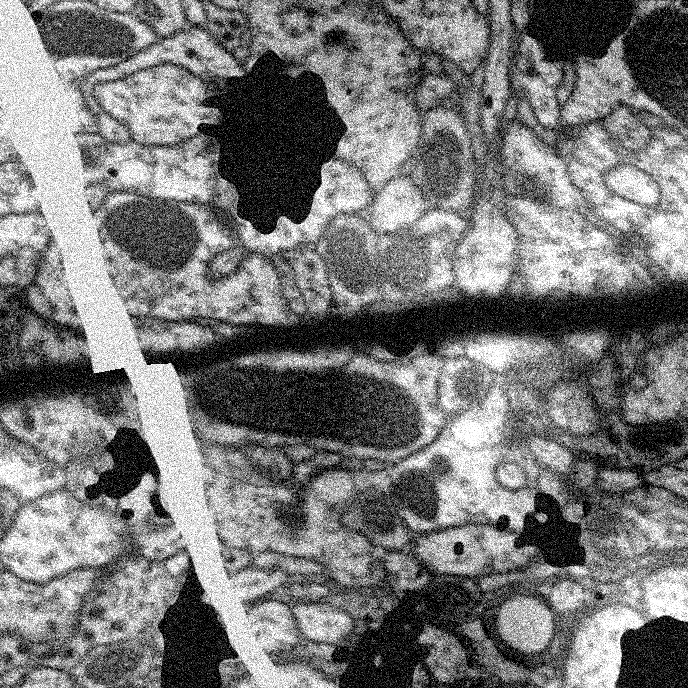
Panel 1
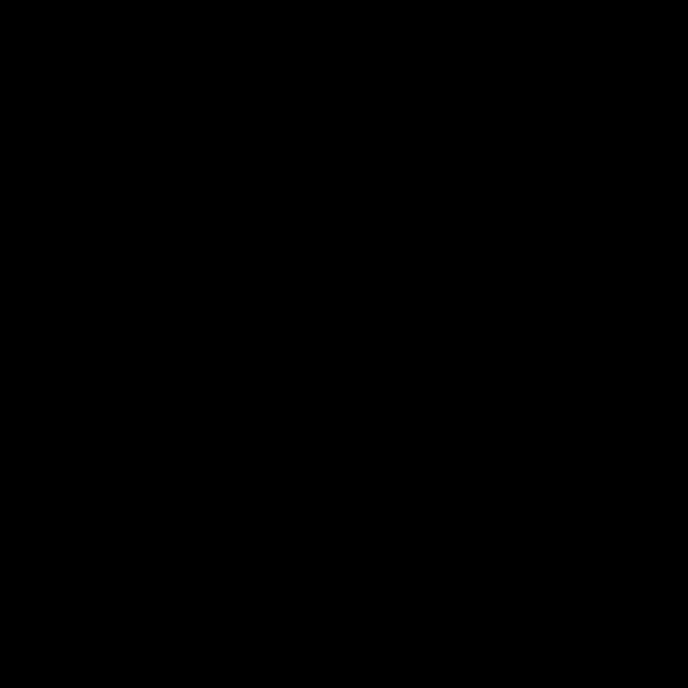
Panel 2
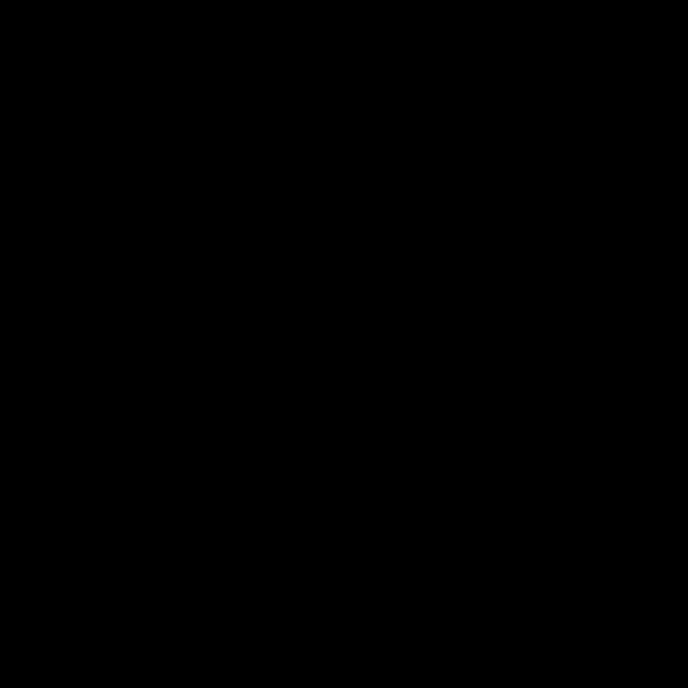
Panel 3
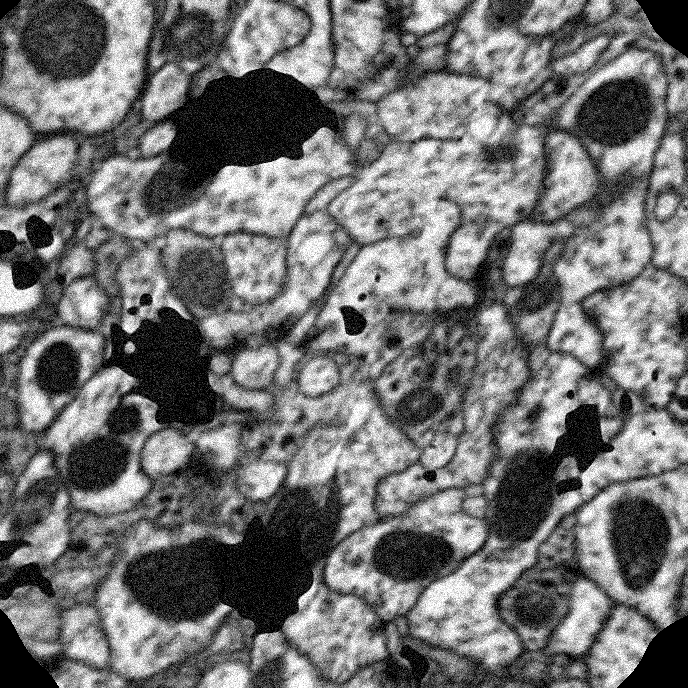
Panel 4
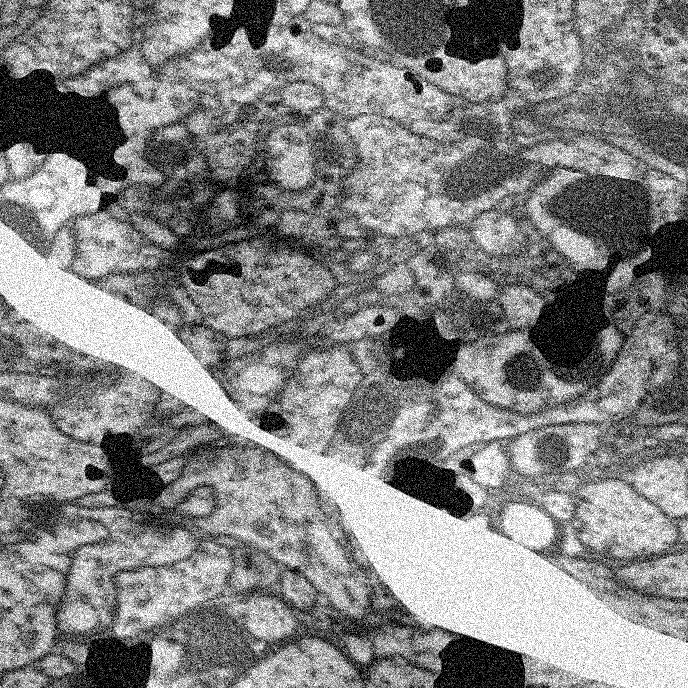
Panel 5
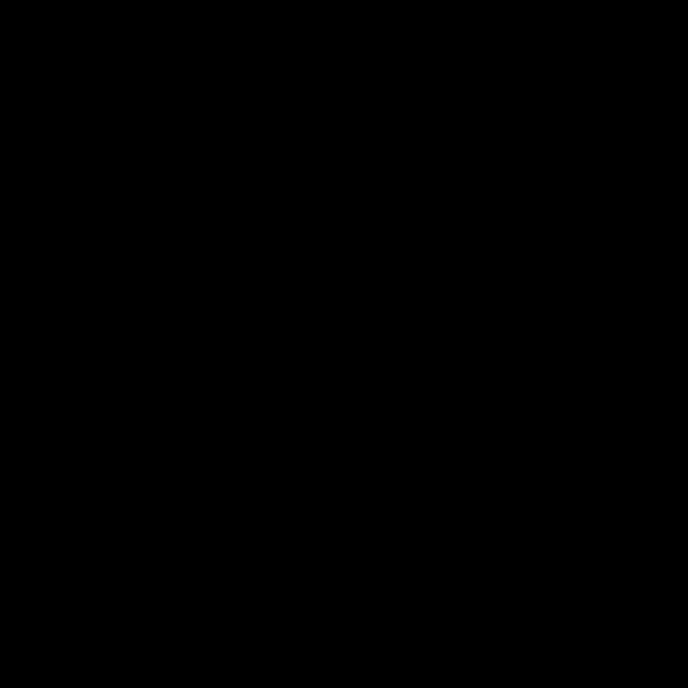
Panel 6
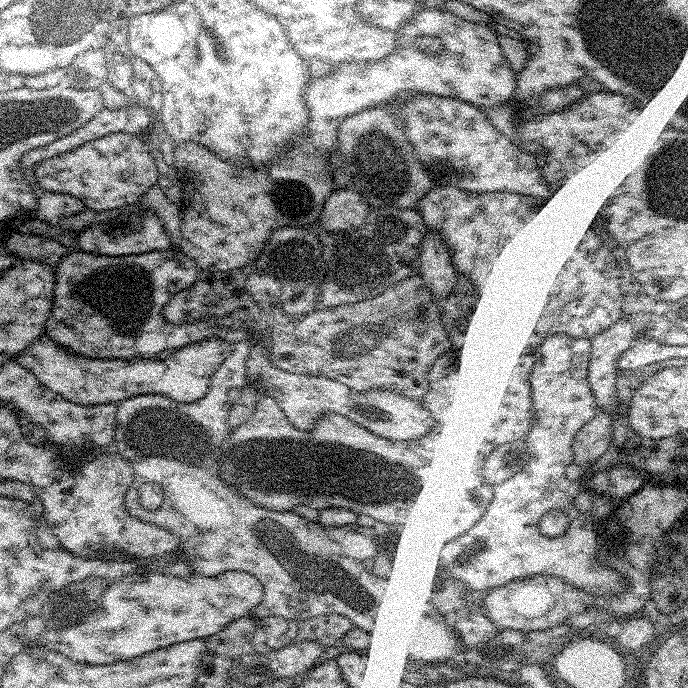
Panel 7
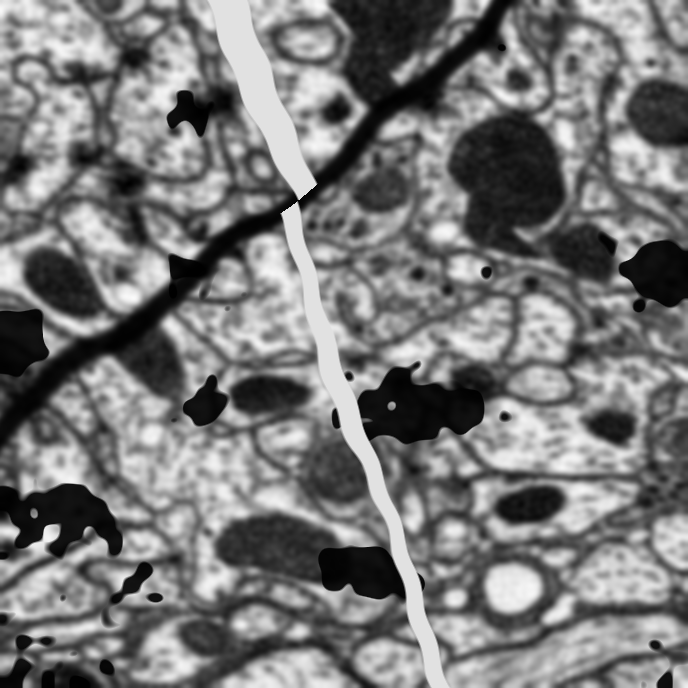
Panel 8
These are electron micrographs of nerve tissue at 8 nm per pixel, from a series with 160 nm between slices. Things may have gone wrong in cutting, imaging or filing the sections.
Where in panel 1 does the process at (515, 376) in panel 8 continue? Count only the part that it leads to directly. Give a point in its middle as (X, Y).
(572, 408)

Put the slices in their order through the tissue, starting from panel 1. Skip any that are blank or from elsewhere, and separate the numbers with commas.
1, 7, 8, 4, 5

